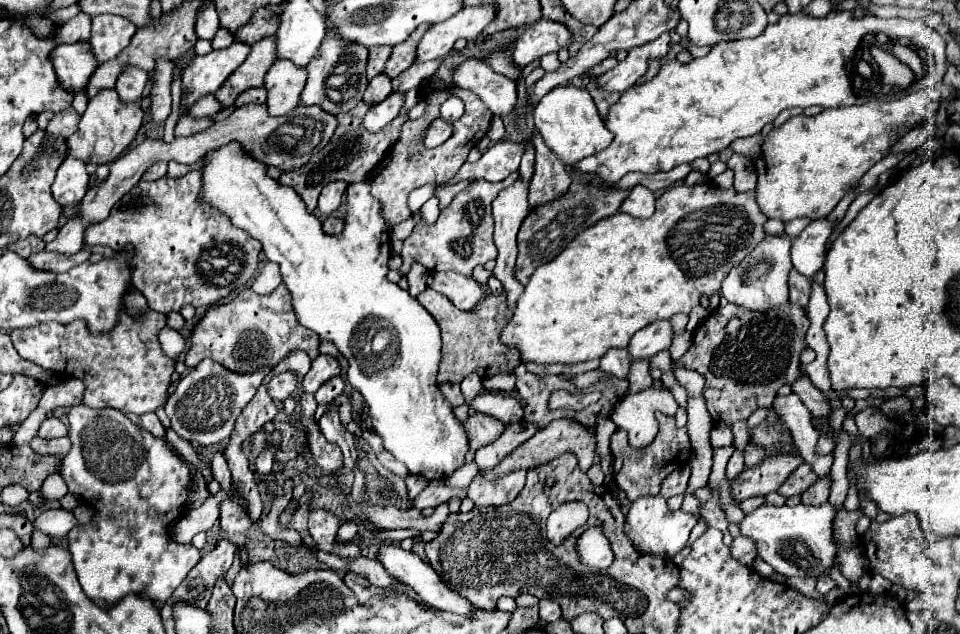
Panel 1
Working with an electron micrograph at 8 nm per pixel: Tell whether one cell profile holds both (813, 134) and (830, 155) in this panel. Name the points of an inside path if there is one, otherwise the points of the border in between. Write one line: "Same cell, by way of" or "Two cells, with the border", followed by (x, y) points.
Same cell, by way of (825, 143)

